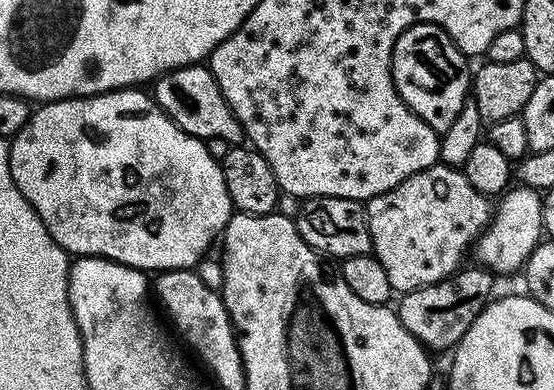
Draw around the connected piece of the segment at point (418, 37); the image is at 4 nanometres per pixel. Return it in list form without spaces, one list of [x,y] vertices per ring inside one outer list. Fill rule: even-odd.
[[[416,22],[395,41],[391,51],[391,75],[397,96],[417,118],[438,135],[457,119],[471,92],[472,69],[467,54],[439,25]]]

